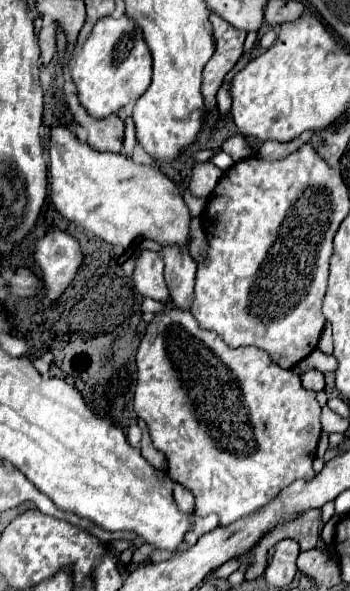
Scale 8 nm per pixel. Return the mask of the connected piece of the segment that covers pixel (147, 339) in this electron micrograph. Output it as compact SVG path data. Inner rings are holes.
M172 299L164 301L164 311L156 313L154 319L148 323L146 333L138 345L136 351L136 365L138 365L138 383L134 393L134 411L140 419L146 421L152 443L156 449L160 449L166 455L168 461L168 475L174 483L180 483L182 487L190 489L196 497L196 509L194 513L198 517L206 517L210 513L216 513L220 517L220 525L230 525L232 521L238 521L246 517L248 513L256 513L260 507L264 507L268 501L272 501L284 487L288 487L296 479L312 479L312 459L316 453L316 443L320 437L320 405L316 401L316 393L302 387L300 377L294 371L280 369L276 363L270 361L268 353L256 347L238 347L230 349L214 331L204 331L198 327L196 319L190 311L178 309Z

